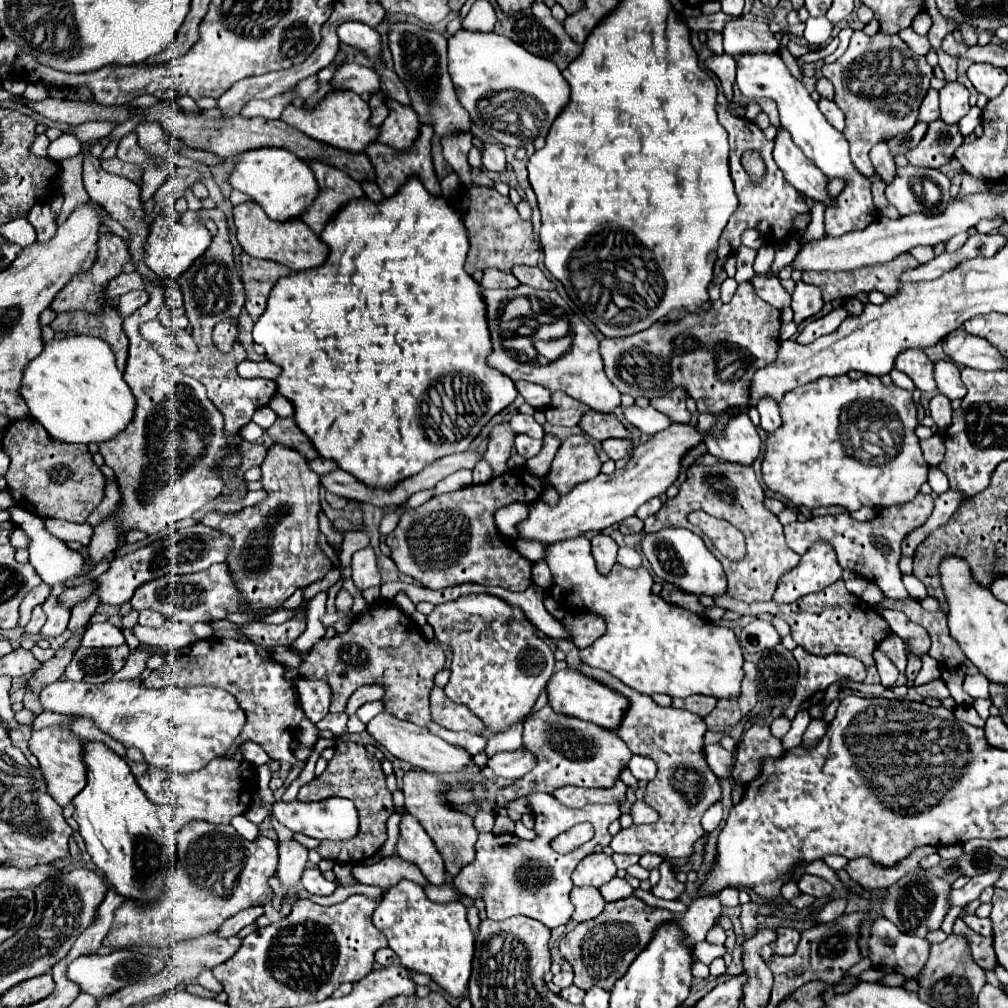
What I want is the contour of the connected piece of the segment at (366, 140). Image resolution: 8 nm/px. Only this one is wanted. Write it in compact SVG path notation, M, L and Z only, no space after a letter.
M329 91L325 95L325 99L313 109L313 111L307 111L305 107L295 107L295 105L289 105L281 119L303 131L305 135L309 135L311 139L317 139L321 143L327 143L331 147L337 147L337 149L343 149L343 151L349 151L349 153L365 153L365 149L377 141L377 135L379 135L379 127L373 127L369 123L369 115L371 115L371 109L369 105L353 91Z

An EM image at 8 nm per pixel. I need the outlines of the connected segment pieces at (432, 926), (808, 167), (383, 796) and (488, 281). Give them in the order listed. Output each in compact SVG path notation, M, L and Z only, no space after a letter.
M399 881L383 895L383 903L373 913L373 923L383 931L403 967L429 975L453 999L467 991L473 961L473 931L465 917L465 905L433 903L427 899L423 887Z
M779 127L779 131L777 131L773 159L779 165L779 169L783 171L785 179L797 191L803 191L805 195L809 195L811 199L823 203L825 207L835 205L835 197L831 197L827 193L829 177L825 177L825 173L821 169L817 169L803 155L803 151L789 139L789 133L783 127Z
M339 741L335 745L335 755L329 761L325 773L321 777L317 777L313 783L303 785L303 789L299 791L299 799L327 799L331 795L347 797L355 803L355 807L359 811L359 819L361 819L361 831L357 833L357 839L349 839L345 843L321 841L321 845L317 849L321 859L331 859L335 863L359 863L359 861L373 857L387 841L385 821L395 809L393 809L391 793L385 787L385 775L381 771L379 759L375 755L371 755L361 743Z
M485 269L479 285L481 289L499 289L499 287L517 287L519 283L511 273L501 273L497 269Z

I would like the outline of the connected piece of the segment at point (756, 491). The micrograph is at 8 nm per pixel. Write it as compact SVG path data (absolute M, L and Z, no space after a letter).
M713 455L699 457L687 471L687 481L681 485L679 495L667 505L661 507L657 515L645 519L645 531L659 531L661 527L689 527L687 513L695 509L703 509L705 513L725 519L735 525L747 541L747 553L739 561L731 561L723 557L713 545L707 541L707 549L721 561L727 575L727 593L739 601L769 601L777 589L777 581L781 575L791 571L799 563L799 555L791 551L783 539L783 525L779 519L763 505L763 489L755 477L753 467L737 467L733 463L721 463L713 459Z

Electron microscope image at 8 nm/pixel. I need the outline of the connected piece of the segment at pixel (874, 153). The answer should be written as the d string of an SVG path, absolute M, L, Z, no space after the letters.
M881 141L877 143L873 149L871 149L871 161L875 165L875 171L877 175L889 183L889 179L893 179L893 171L895 171L895 161L893 161L893 155L889 151L889 145L887 141Z

